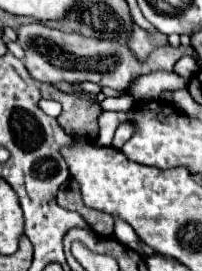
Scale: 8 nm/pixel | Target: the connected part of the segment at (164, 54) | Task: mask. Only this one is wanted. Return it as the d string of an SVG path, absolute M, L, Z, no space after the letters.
M26 23L18 27L18 43L24 49L24 67L28 73L42 81L42 83L58 83L58 81L68 81L68 83L78 83L78 81L92 81L102 87L112 87L112 89L126 89L128 83L144 73L152 73L158 69L172 71L174 63L182 55L182 51L176 51L172 47L166 49L154 49L150 57L140 63L134 53L114 41L96 41L88 37L80 37L76 33L64 33L60 29L50 29L42 23Z

